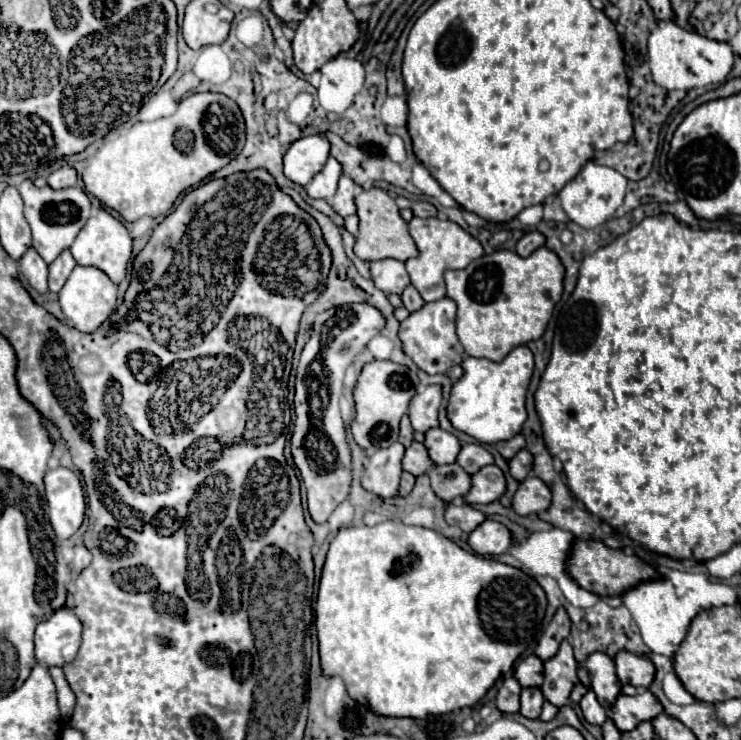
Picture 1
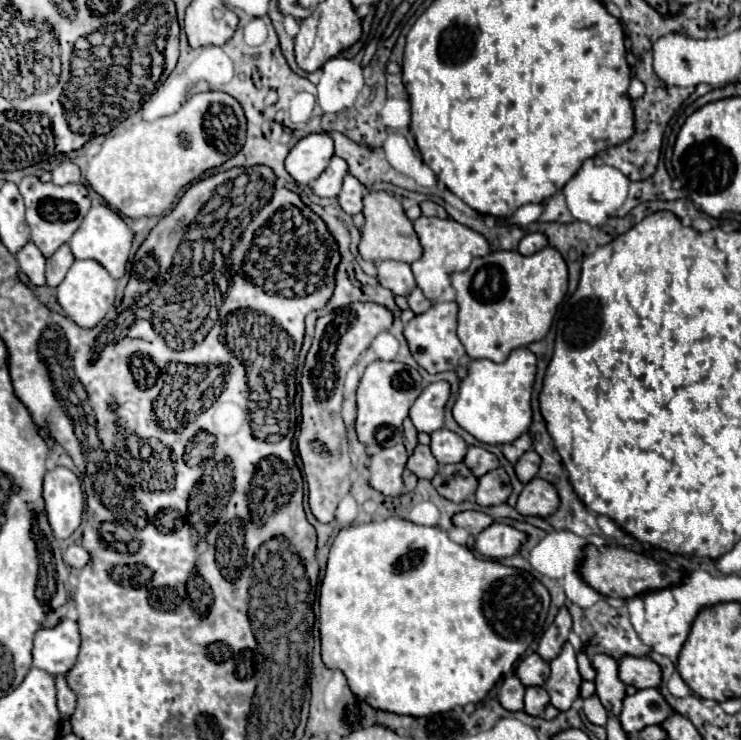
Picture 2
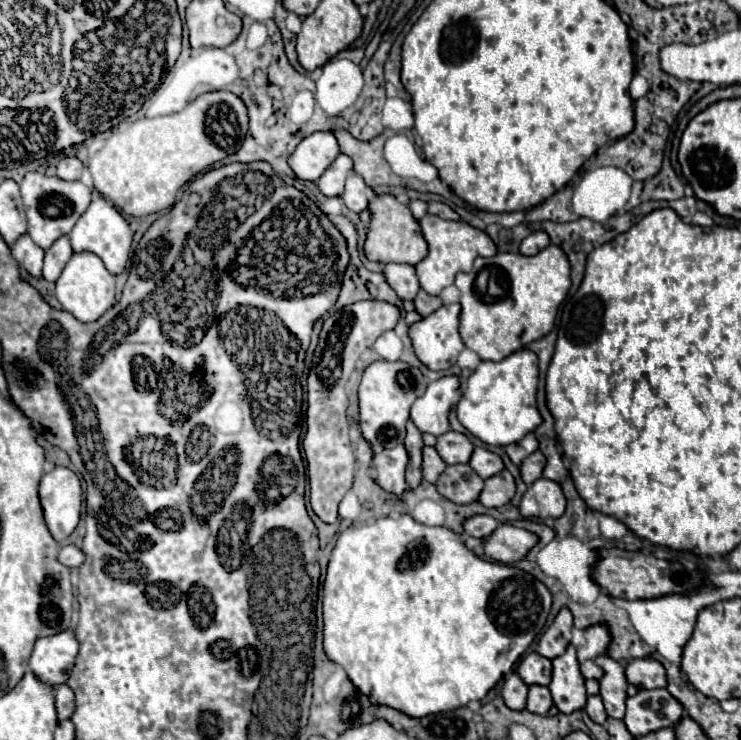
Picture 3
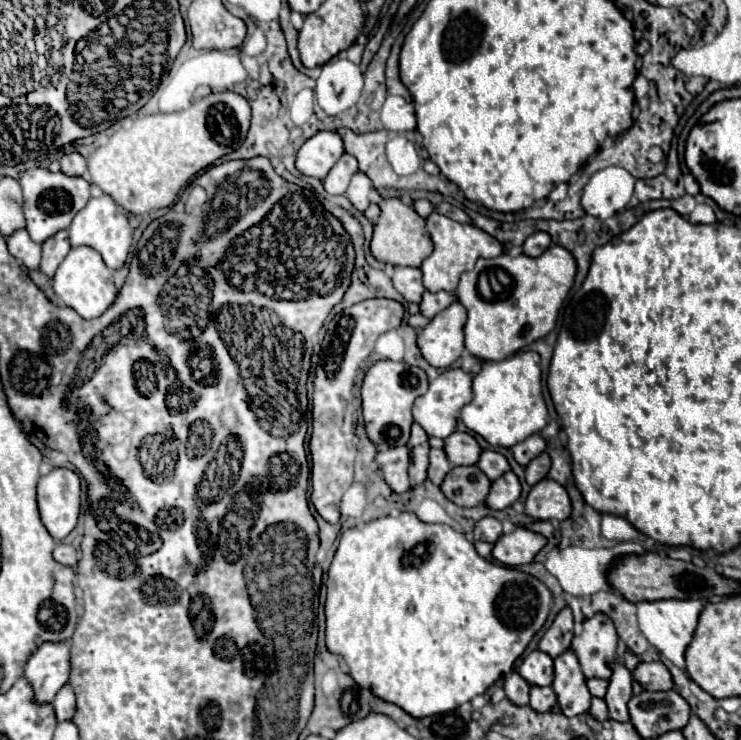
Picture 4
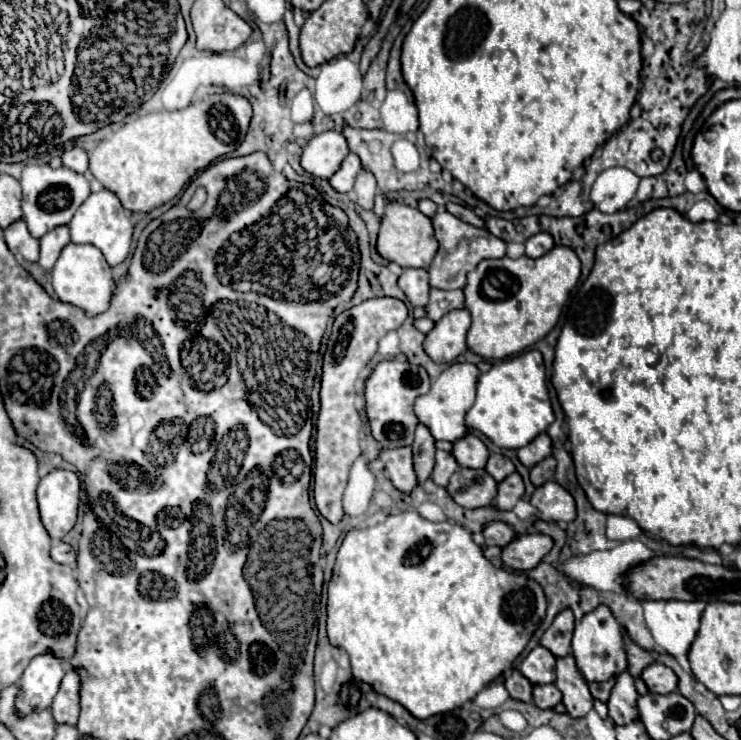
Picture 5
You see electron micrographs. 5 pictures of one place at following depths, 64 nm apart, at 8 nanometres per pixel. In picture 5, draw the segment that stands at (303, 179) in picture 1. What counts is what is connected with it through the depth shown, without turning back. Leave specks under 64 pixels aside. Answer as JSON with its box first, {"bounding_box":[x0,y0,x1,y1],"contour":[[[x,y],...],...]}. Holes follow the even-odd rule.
{"bounding_box":[302,130,350,178],"contour":[[[328,130],[314,136],[302,154],[302,168],[318,178],[330,178],[348,156],[350,148],[342,132]]]}

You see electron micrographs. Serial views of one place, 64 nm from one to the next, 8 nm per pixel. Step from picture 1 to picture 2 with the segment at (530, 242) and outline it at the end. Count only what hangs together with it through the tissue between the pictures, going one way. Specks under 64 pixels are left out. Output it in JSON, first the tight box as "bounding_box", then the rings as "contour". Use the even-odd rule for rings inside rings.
{"bounding_box":[518,232,548,256],"contour":[[[530,232],[526,234],[522,240],[520,240],[520,246],[518,246],[518,252],[524,254],[524,256],[530,256],[542,248],[548,246],[548,238],[542,234],[542,232]]]}

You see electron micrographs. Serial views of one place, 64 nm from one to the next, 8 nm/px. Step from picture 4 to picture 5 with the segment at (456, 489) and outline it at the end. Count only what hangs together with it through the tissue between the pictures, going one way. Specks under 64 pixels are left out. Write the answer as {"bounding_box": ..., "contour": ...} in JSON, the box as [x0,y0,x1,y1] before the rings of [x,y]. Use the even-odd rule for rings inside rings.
{"bounding_box":[446,468,498,508],"contour":[[[460,468],[446,486],[450,496],[464,508],[482,508],[494,504],[498,482],[486,470]]]}

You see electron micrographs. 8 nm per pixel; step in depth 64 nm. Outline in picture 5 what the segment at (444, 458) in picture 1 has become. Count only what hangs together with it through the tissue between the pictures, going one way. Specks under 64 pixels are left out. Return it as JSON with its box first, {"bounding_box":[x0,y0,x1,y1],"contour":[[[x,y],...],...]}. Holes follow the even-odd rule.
{"bounding_box":[452,434,490,468],"contour":[[[468,434],[464,440],[454,442],[452,454],[456,456],[460,466],[466,466],[466,468],[484,468],[486,462],[488,462],[490,450],[486,448],[486,444],[478,436]]]}

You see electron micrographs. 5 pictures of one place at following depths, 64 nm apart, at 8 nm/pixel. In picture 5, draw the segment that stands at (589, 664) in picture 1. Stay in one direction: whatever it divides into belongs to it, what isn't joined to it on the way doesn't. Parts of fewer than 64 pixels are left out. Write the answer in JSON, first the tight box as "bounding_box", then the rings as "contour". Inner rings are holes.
{"bounding_box":[608,672,640,724],"contour":[[[624,672],[618,676],[618,682],[610,694],[610,700],[608,700],[608,710],[610,710],[610,720],[614,724],[630,724],[634,720],[640,718],[640,712],[638,712],[638,698],[640,694],[636,692],[636,686],[634,686],[634,678]]]}

